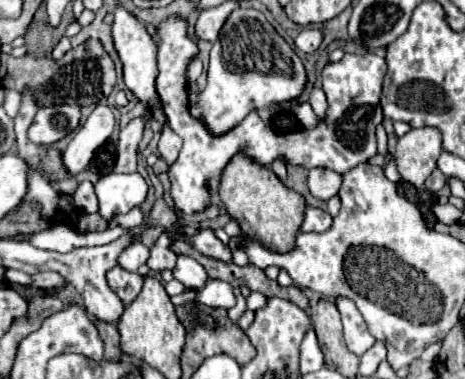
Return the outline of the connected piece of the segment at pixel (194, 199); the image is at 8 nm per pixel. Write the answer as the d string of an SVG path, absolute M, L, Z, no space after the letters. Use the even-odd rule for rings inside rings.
M177 18L165 20L159 26L159 30L157 30L157 36L161 38L161 42L157 46L159 48L159 58L157 58L157 62L159 62L157 92L161 96L161 104L163 104L163 110L165 110L165 116L167 116L169 124L171 124L171 128L183 138L183 150L181 150L179 158L175 160L173 168L169 168L169 172L167 172L169 182L171 182L169 194L171 194L171 198L175 202L175 208L179 212L183 212L183 214L199 214L199 212L203 212L211 204L211 198L217 194L223 168L239 152L249 156L259 166L271 166L277 158L281 158L283 162L287 160L287 164L291 164L291 166L303 166L307 170L311 170L311 168L329 168L329 170L335 170L339 174L349 172L357 164L363 164L363 162L367 162L369 158L373 158L377 154L375 128L383 122L383 112L381 112L381 106L379 106L379 96L381 96L383 76L387 72L387 64L385 64L385 60L381 56L377 56L373 52L367 52L367 54L345 54L341 62L327 64L321 70L321 84L323 84L323 92L327 96L327 112L325 112L323 118L319 118L317 126L311 128L311 130L303 128L303 130L295 130L295 132L287 132L287 134L277 134L253 110L253 112L247 114L245 120L241 120L241 124L235 124L229 132L225 132L221 136L215 136L215 134L211 134L207 130L203 120L197 120L197 118L191 116L189 106L187 106L188 82L186 70L193 56L198 54L198 47L193 40L187 38L185 30L187 30L187 24L177 20Z

